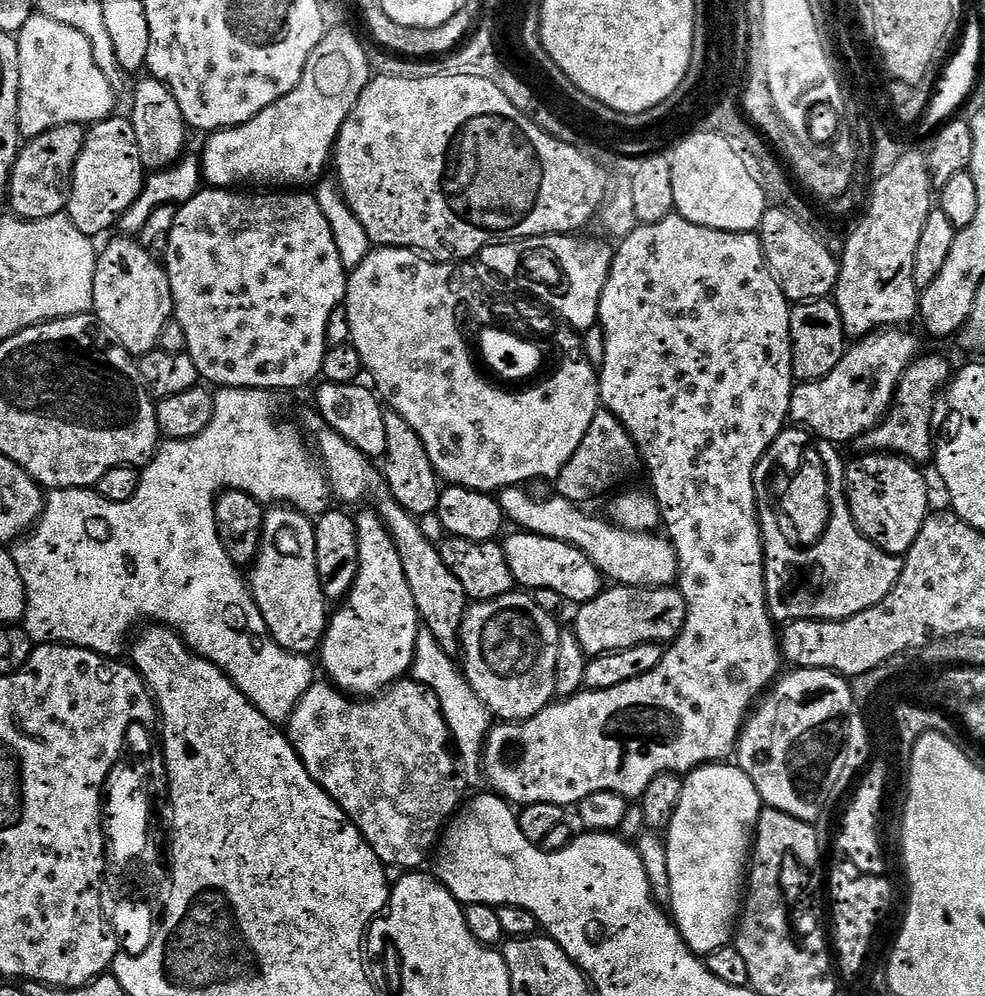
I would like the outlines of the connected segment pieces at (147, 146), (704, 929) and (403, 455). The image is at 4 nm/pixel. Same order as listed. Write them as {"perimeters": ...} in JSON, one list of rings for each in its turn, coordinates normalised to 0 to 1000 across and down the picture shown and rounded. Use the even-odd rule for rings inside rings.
{"perimeters":[[[[153,74],[147,75],[147,80],[142,80],[139,84],[137,81],[133,96],[132,119],[136,127],[136,139],[140,139],[140,155],[144,155],[147,170],[161,171],[178,165],[188,156],[187,148],[190,147],[193,136],[191,124],[185,118],[185,109],[181,107],[181,98],[177,98],[171,87]]],[[[743,765],[717,767],[697,776],[692,793],[692,805],[684,813],[684,821],[676,832],[680,861],[680,920],[692,938],[696,950],[712,962],[725,954],[744,947],[757,900],[757,877],[772,824],[774,804],[765,785]]],[[[394,412],[391,413],[392,420],[392,456],[388,460],[388,477],[394,485],[396,496],[417,518],[423,520],[442,514],[447,495],[449,483],[441,472],[441,464],[437,464],[437,456],[432,456],[432,448],[428,448],[428,440],[420,436],[416,424],[408,420],[408,416]]]]}

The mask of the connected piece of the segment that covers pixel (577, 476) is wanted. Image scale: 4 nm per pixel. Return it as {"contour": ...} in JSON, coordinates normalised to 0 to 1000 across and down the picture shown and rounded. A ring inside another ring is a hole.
{"contour":[[[607,413],[603,416],[603,424],[599,424],[599,432],[595,432],[595,440],[591,440],[591,448],[583,452],[583,460],[579,460],[579,464],[575,464],[575,468],[571,468],[571,472],[562,479],[563,497],[581,506],[596,507],[596,502],[601,502],[612,494],[620,495],[629,488],[624,486],[631,485],[651,466],[646,445],[629,421],[622,414]]]}

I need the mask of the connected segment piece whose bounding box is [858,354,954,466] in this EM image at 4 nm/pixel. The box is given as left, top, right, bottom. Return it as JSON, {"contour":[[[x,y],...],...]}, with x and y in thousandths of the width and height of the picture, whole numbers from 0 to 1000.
{"contour":[[[935,356],[927,361],[926,366],[916,376],[914,387],[910,389],[910,398],[906,402],[901,418],[889,429],[873,439],[872,449],[881,456],[905,456],[916,458],[931,467],[945,463],[948,458],[948,441],[938,434],[950,418],[950,405],[956,402],[956,395],[961,391],[969,377],[969,368],[958,357]]]}

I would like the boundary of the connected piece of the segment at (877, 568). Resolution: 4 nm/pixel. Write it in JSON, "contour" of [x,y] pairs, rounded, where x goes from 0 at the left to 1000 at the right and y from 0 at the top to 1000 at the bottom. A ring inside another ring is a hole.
{"contour":[[[832,442],[830,453],[838,466],[842,486],[842,526],[832,542],[823,548],[800,546],[798,539],[788,538],[787,516],[776,513],[771,515],[776,548],[779,551],[776,583],[780,597],[780,613],[789,624],[858,622],[867,616],[875,616],[875,612],[883,612],[883,608],[891,608],[891,604],[895,604],[895,600],[899,600],[899,596],[908,592],[918,571],[918,563],[915,559],[896,554],[887,544],[883,544],[883,540],[879,540],[879,536],[875,536],[875,532],[871,532],[867,524],[867,516],[863,516],[861,507],[861,476],[859,462],[853,459],[854,451],[841,442]]]}

